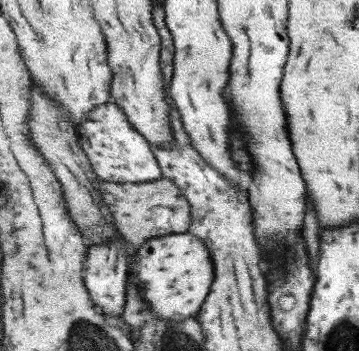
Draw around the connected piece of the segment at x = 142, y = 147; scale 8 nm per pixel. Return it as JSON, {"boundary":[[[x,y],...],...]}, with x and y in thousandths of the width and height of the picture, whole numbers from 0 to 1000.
{"boundary":[[[306,288],[248,322],[237,350],[217,365],[231,430],[256,479],[290,519],[407,521],[457,507],[415,402],[384,376],[329,296]]]}

